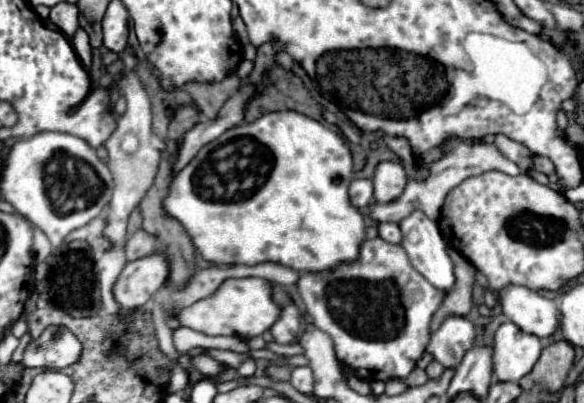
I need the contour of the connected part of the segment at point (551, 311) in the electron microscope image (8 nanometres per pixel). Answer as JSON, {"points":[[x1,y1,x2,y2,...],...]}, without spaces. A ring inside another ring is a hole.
{"points":[[513,283,497,293,499,293,497,303,501,305,503,315,509,317,519,329,523,329,525,333,533,333,541,339,553,335,561,321,557,301,537,295,537,291]]}

